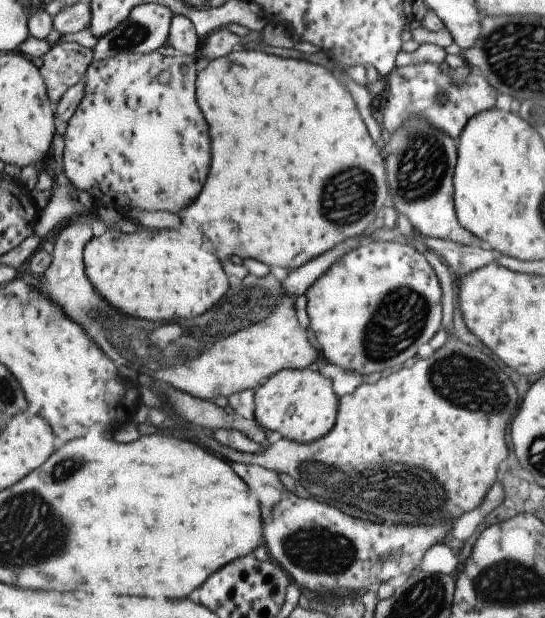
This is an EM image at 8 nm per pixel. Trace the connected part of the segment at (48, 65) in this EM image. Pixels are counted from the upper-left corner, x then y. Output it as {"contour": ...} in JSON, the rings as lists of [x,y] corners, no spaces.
{"contour":[[[71,41],[61,42],[41,59],[40,71],[48,85],[49,98],[58,103],[71,87],[85,80],[89,65],[94,61],[94,50]]]}

